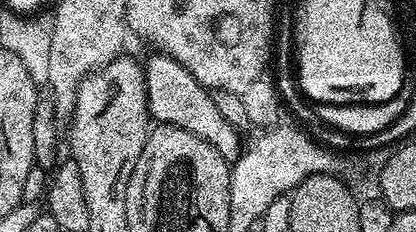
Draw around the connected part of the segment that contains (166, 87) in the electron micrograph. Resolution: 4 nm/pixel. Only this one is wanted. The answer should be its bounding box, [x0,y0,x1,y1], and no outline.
[143,53,242,161]

